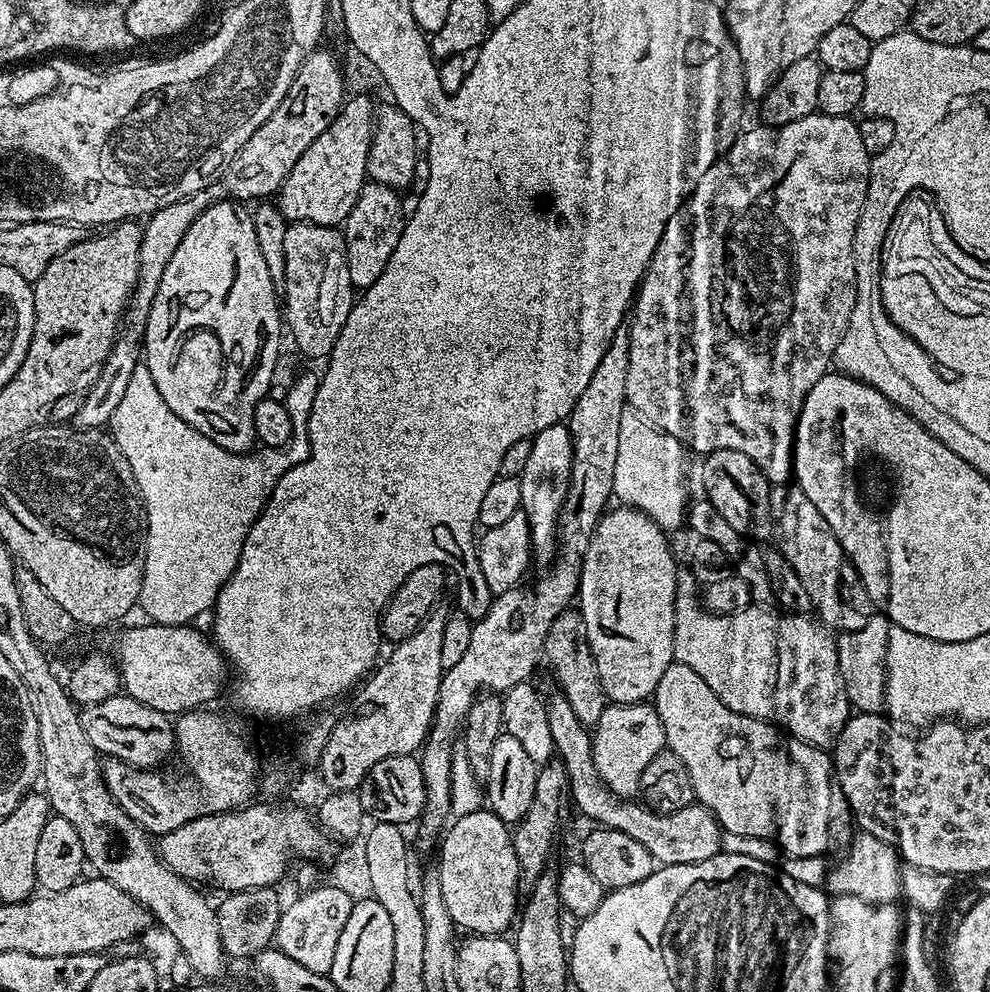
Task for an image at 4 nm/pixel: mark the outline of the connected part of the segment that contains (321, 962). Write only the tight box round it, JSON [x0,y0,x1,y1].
[275,886,354,976]

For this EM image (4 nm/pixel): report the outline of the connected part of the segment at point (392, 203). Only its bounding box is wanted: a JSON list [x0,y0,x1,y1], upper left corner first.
[342,181,406,289]

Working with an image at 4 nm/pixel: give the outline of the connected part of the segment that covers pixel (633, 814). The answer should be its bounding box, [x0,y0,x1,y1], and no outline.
[547,690,722,865]

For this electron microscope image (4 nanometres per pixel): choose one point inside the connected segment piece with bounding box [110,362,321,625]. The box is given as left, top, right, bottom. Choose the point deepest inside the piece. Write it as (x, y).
(200, 500)

